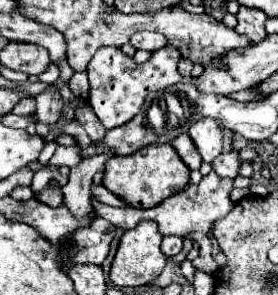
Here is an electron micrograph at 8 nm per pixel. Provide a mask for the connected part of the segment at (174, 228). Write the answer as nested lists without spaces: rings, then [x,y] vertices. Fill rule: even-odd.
[[[210,172],[208,176],[204,176],[200,180],[200,184],[188,184],[182,192],[166,198],[164,202],[160,202],[154,208],[142,210],[142,208],[112,208],[106,206],[102,202],[94,200],[94,208],[102,214],[102,218],[106,218],[110,224],[116,224],[122,230],[132,230],[138,222],[142,220],[154,220],[160,226],[160,232],[164,236],[180,236],[180,238],[190,238],[190,240],[204,240],[212,228],[212,224],[226,216],[230,212],[230,208],[234,208],[234,204],[230,202],[230,190],[232,190],[232,180],[230,178],[218,178],[214,172]]]

